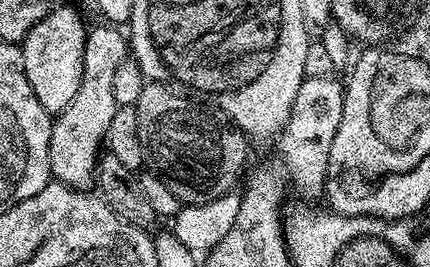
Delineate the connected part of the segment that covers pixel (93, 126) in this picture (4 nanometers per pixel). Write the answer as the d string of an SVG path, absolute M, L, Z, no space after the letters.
M99 23L88 29L82 55L83 79L78 83L78 95L70 99L70 107L55 114L50 131L50 171L61 185L81 191L92 185L97 176L97 160L101 156L104 136L118 108L114 99L114 74L130 53L128 38L117 26Z

